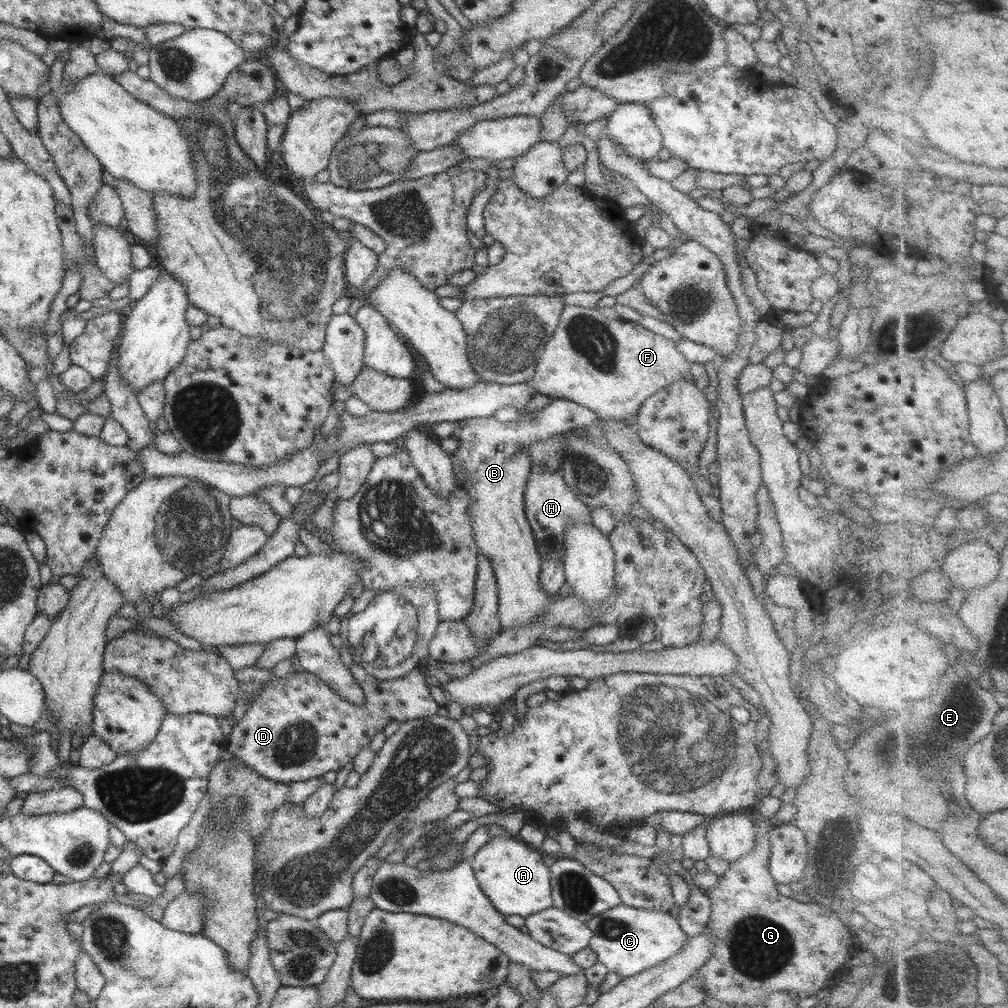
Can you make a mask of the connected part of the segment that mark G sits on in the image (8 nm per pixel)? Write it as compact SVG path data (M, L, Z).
M760 816L753 817L757 834L754 848L732 863L718 878L716 886L706 891L711 902L711 916L705 931L714 938L714 945L710 959L692 978L701 982L701 989L705 986L707 996L730 1006L738 1003L746 1006L758 1004L774 991L789 994L798 1003L826 988L828 976L840 974L847 969L846 958L848 959L848 952L852 952L852 934L832 908L806 907L803 903L782 895L768 868L771 853L769 835L777 822Z

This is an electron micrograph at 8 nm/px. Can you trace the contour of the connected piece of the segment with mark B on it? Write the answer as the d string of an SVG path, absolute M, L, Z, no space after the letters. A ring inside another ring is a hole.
M552 399L542 410L534 411L532 418L520 422L500 423L495 417L476 418L460 422L463 427L456 429L450 438L458 443L458 451L451 456L452 463L464 469L463 487L469 498L469 517L473 528L478 554L492 562L499 590L498 618L502 630L528 626L539 618L551 603L551 598L543 589L540 580L541 560L536 539L525 515L524 492L530 478L532 460L526 454L528 447L540 441L548 441L568 430L582 429L598 420L594 411L568 399Z

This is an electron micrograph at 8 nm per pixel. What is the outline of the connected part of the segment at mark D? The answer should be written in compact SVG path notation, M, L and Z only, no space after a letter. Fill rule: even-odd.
M353 665L350 670L364 692L364 704L350 704L319 676L308 671L292 673L285 679L266 681L259 695L247 706L244 717L232 727L226 738L226 749L264 779L283 783L300 782L322 777L330 770L337 772L352 761L363 746L369 745L374 735L383 730L388 722L422 719L436 714L440 708L430 694L426 676L417 668L392 680L378 680L360 665Z

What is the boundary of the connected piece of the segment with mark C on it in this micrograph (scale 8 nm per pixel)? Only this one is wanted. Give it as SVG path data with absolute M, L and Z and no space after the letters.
M620 904L616 908L606 910L585 923L592 931L589 948L596 953L599 963L608 971L624 977L634 976L660 966L674 954L682 950L690 938L677 920L675 911L636 909Z

